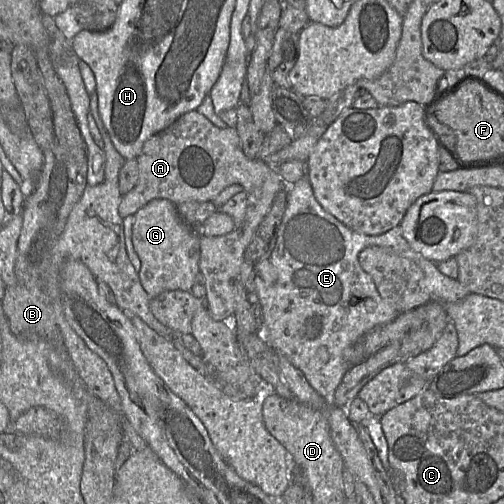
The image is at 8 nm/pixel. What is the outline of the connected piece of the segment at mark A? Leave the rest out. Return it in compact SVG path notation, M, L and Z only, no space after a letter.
M197 110L183 114L169 127L145 141L136 161L137 183L121 197L118 208L122 220L129 215L135 215L140 208L154 199L167 199L175 205L186 201L213 201L233 184L242 186L248 192L262 186L273 174L278 174L277 167L271 167L259 158L250 159L243 153L235 127L218 128Z

